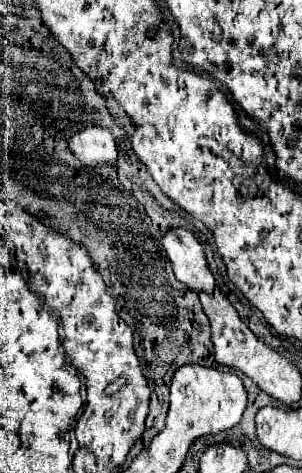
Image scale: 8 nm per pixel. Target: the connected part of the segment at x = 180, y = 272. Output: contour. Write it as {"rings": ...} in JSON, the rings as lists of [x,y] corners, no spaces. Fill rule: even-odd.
{"rings":[[[171,228],[161,236],[161,244],[171,260],[175,278],[195,292],[211,292],[215,278],[207,266],[203,244],[185,228]]]}

